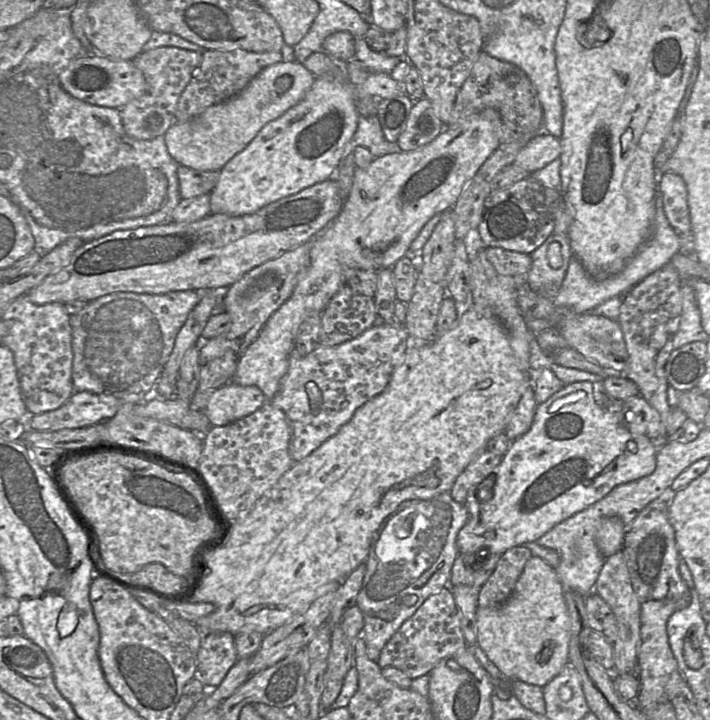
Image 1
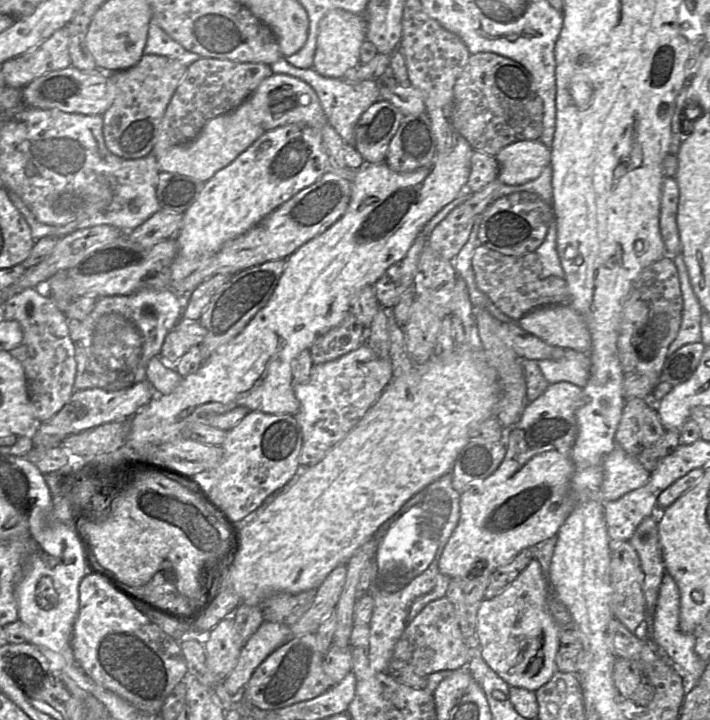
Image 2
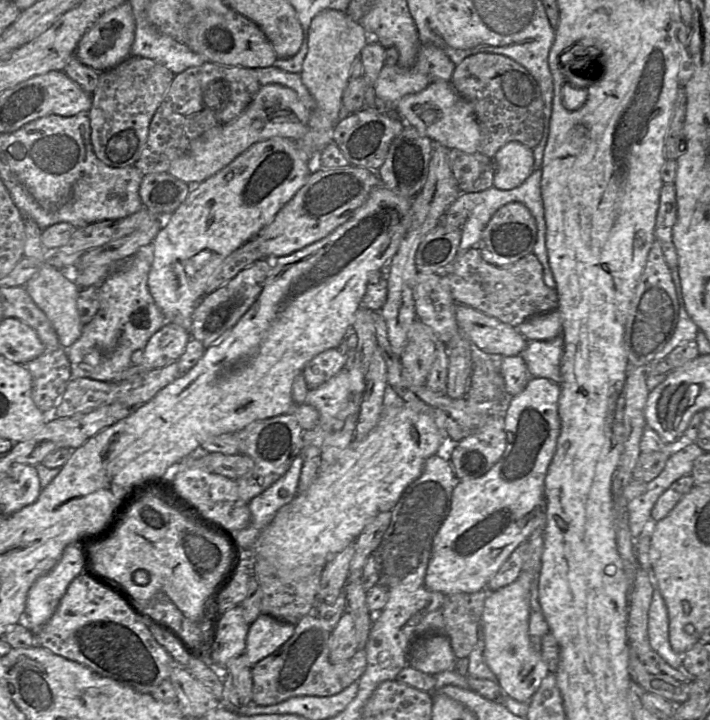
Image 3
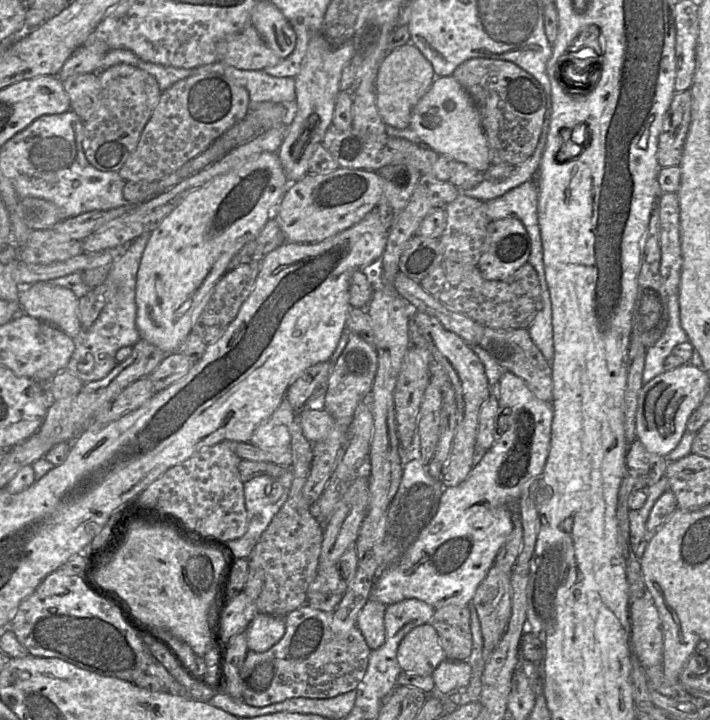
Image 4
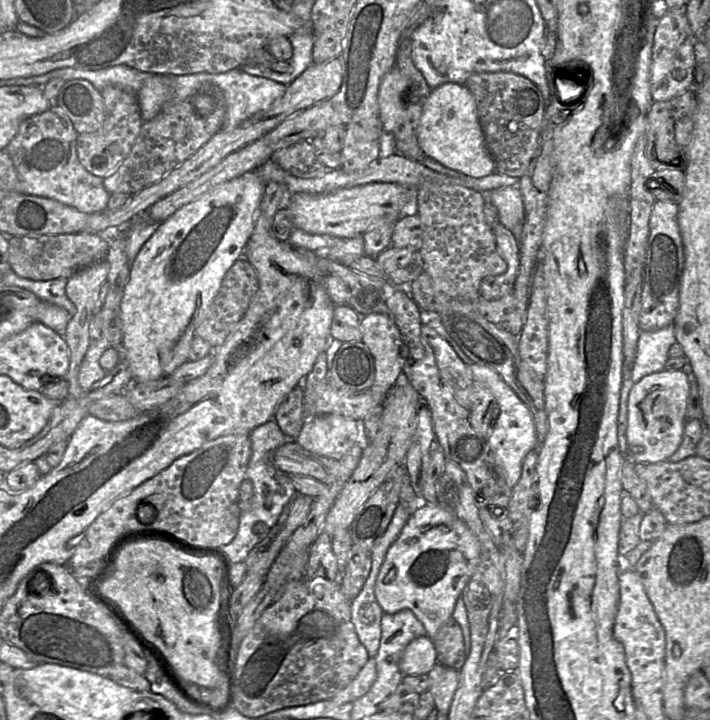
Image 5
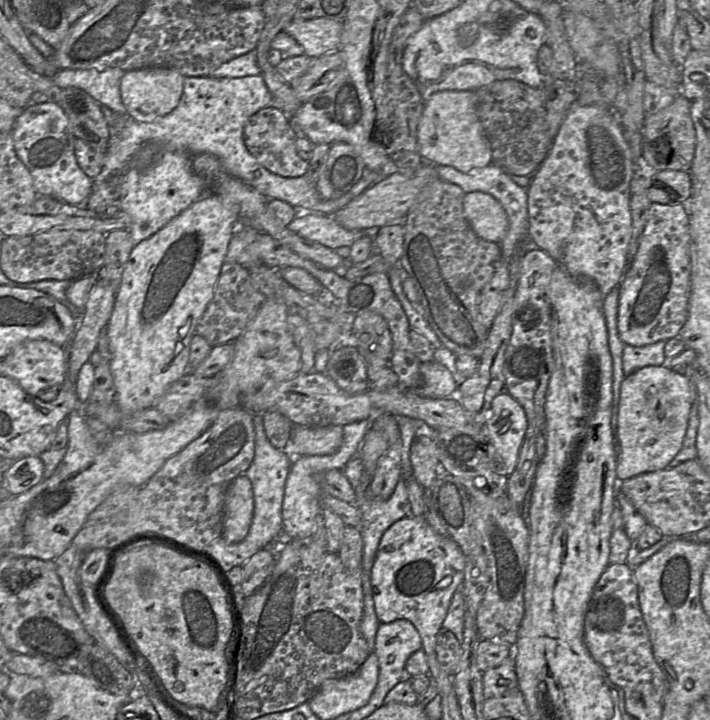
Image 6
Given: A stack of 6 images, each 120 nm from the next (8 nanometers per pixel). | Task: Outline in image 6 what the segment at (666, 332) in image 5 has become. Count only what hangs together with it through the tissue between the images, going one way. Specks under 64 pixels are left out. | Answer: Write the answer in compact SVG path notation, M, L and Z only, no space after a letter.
M660 340L645 346L625 345L622 355L623 372L626 376L647 366L663 366L666 341Z

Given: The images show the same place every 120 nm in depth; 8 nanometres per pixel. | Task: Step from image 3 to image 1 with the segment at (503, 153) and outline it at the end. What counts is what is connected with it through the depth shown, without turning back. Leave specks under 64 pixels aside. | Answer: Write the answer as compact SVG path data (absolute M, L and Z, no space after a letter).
M543 133L532 138L519 151L513 164L532 173L559 158L560 154L560 138L548 133Z

